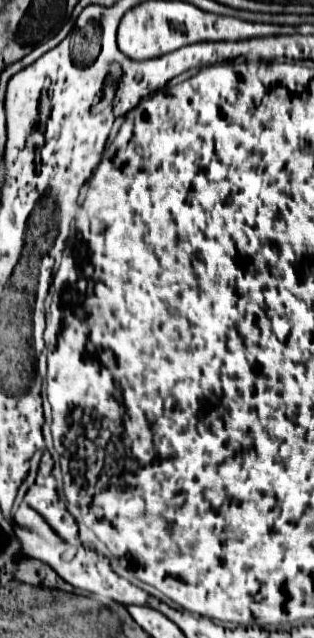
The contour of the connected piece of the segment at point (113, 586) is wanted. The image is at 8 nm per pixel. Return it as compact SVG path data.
M81 548L77 552L77 556L65 564L65 568L53 568L65 582L69 582L71 586L79 588L79 590L87 590L87 592L93 592L93 594L99 594L99 596L105 596L105 598L111 598L123 606L131 606L131 604L137 604L137 606L149 606L149 602L153 600L153 596L149 596L145 590L137 588L135 584L131 584L129 580L121 578L119 574L113 572L109 560L93 550L87 550L87 548Z

